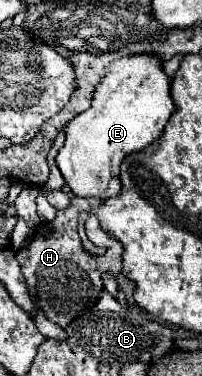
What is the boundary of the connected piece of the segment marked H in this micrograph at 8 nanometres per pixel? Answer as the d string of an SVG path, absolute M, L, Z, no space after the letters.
M74 197L70 207L56 213L54 221L40 225L32 235L32 243L16 255L34 303L44 311L44 315L52 323L60 325L62 329L98 301L104 289L102 275L110 273L116 279L116 275L122 269L122 247L110 247L110 253L102 257L90 257L88 253L82 251L76 219L80 211L98 207L100 203L102 199L98 197L88 197L88 199Z

